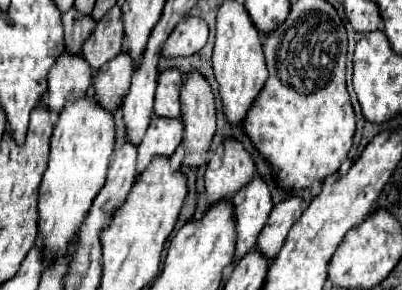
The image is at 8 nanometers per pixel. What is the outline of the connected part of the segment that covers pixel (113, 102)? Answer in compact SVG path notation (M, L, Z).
M121 51L113 61L109 61L105 67L99 69L99 75L95 77L95 101L103 107L115 113L117 107L123 105L125 95L129 93L133 75L133 63L129 61L127 53Z

